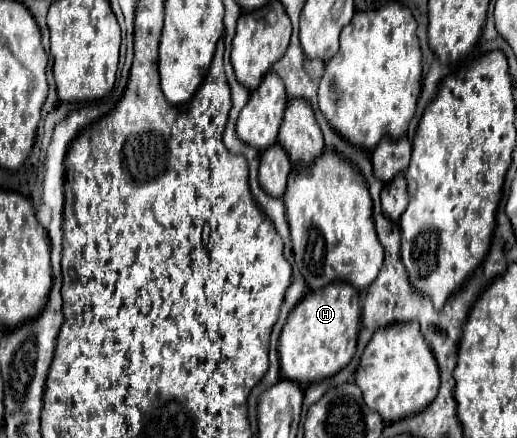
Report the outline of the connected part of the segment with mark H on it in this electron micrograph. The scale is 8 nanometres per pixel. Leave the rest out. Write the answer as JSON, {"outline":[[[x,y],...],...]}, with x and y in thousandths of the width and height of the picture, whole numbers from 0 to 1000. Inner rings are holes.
{"outline":[[[636,646],[617,664],[602,664],[563,710],[544,769],[540,769],[540,820],[544,852],[578,879],[613,874],[656,852],[687,811],[687,783],[694,760],[694,664],[675,646]]]}

